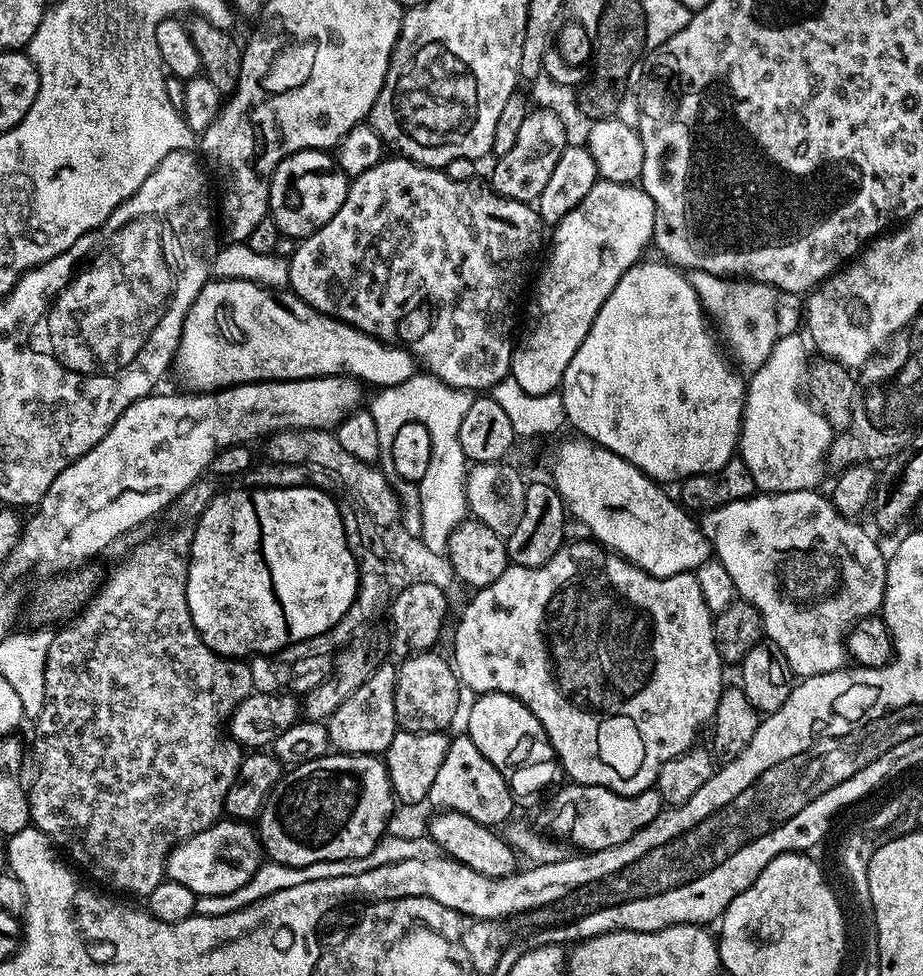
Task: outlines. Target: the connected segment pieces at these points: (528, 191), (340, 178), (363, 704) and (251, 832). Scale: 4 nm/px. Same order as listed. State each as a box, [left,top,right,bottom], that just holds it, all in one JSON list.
[[490,107,569,204],[268,148,350,238],[326,662,398,756],[167,818,262,897]]

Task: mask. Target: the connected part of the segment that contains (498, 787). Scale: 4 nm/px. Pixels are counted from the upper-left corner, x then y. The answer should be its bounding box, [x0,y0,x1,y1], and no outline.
[427,734,513,826]

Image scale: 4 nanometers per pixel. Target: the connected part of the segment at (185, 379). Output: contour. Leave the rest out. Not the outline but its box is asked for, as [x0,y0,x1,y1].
[174,278,418,393]

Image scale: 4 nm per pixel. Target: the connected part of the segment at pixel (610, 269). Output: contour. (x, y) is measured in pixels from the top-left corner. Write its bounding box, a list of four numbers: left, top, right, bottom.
[510,179,656,394]

